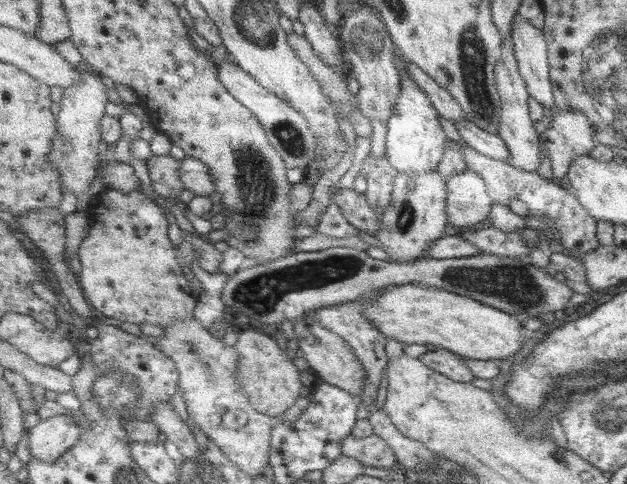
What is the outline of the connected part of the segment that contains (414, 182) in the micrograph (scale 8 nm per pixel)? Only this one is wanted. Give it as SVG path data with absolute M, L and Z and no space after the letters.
M437 167L424 173L398 172L395 175L390 208L382 219L382 230L378 232L390 263L412 263L430 258L428 251L432 244L446 236L446 224L449 223L446 195L448 188Z

